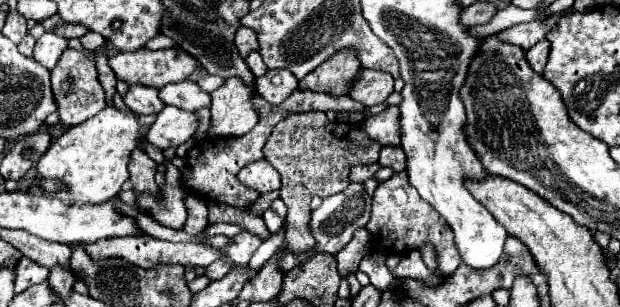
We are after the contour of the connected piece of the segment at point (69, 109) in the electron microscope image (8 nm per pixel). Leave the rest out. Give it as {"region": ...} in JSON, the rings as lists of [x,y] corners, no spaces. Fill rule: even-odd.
{"region":[[[68,48],[58,64],[52,68],[52,90],[56,96],[58,112],[60,112],[60,122],[66,126],[76,126],[90,116],[98,114],[106,104],[104,104],[104,90],[98,82],[96,66],[94,62],[86,56],[86,52],[78,52],[74,48]]]}

